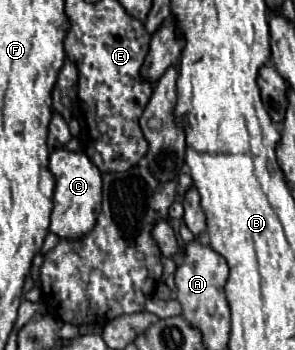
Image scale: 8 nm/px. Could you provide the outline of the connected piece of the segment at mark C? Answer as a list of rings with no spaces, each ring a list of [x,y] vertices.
[[[65,148],[55,150],[49,156],[49,170],[55,176],[55,206],[51,212],[49,232],[65,240],[79,240],[93,230],[101,210],[101,172],[83,152],[69,152]]]

